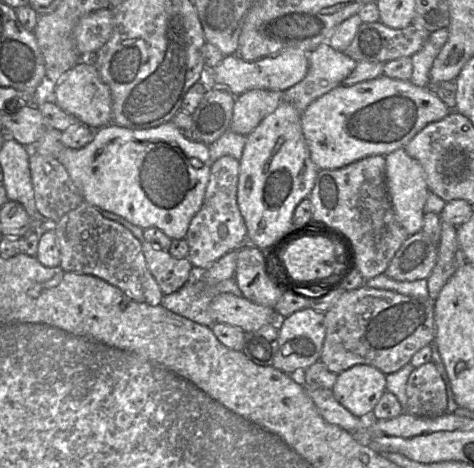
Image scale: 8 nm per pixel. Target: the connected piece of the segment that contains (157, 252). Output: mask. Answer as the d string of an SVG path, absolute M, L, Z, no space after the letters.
M148 241L142 243L142 251L147 267L164 295L179 290L189 280L193 265L187 257L177 259Z

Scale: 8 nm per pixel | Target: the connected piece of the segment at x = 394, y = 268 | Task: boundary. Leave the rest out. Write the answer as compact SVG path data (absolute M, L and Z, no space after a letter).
M418 231L402 243L384 274L397 281L427 279L438 257L438 243Z

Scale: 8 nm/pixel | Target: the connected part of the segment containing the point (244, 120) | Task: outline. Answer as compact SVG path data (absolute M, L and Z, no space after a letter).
M253 89L235 98L230 130L247 136L282 102L282 92Z

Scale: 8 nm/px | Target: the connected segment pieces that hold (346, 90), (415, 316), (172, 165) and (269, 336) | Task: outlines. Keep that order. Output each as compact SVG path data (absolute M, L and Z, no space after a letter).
M383 75L354 85L340 85L317 98L301 113L301 128L318 169L338 169L368 156L386 156L404 148L425 126L452 110L428 87Z
M359 288L346 290L325 313L326 334L320 360L329 371L340 374L348 368L366 364L384 374L398 371L410 362L412 356L435 338L434 301L424 297L413 297L392 290Z
M171 121L145 130L132 130L111 123L95 131L94 139L88 145L71 149L63 145L59 131L48 129L29 149L57 159L79 187L84 202L117 214L142 229L158 228L172 240L185 239L192 218L203 205L210 178L213 162L208 145L186 139Z
M266 324L253 332L245 332L244 354L255 364L272 366L278 351L279 327Z

